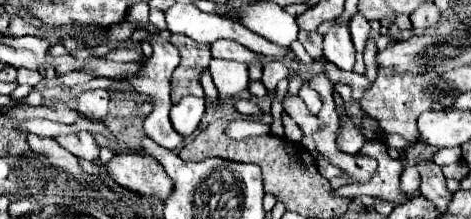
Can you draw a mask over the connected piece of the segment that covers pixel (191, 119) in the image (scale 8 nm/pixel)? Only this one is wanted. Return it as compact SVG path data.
M185 96L185 100L177 102L171 108L171 124L177 130L177 134L181 134L183 138L189 138L197 130L205 110L207 110L205 98Z

